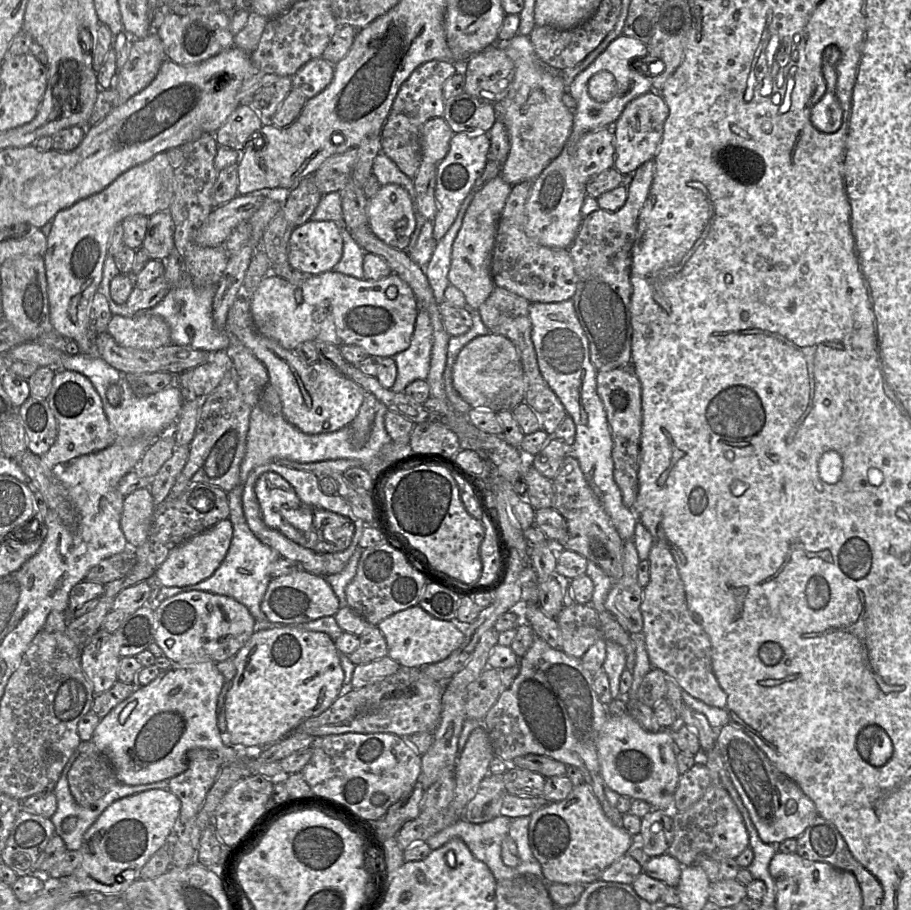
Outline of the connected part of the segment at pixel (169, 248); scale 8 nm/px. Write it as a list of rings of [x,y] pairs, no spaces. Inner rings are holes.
[[[168,211],[157,212],[149,217],[147,232],[140,249],[145,250],[150,259],[166,260],[175,253],[175,225]]]

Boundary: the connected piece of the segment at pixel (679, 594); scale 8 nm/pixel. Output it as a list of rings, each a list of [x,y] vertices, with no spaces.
[[[660,542],[651,546],[648,561],[650,580],[643,588],[640,611],[643,618],[642,638],[652,668],[662,670],[688,694],[717,708],[727,707],[727,694],[712,668],[711,644],[703,628],[690,615],[684,584],[670,550]]]

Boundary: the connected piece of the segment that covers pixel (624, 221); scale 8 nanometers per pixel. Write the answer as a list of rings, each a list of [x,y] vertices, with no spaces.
[[[647,161],[633,173],[627,187],[625,204],[617,211],[597,209],[581,221],[578,233],[569,247],[577,275],[576,291],[572,297],[577,318],[588,340],[590,360],[596,372],[606,372],[631,362],[632,324],[630,300],[632,285],[630,282],[633,245],[637,234],[637,223],[655,175],[654,161]]]

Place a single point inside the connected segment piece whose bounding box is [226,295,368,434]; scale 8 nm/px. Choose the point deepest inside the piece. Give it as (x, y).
(316, 398)

